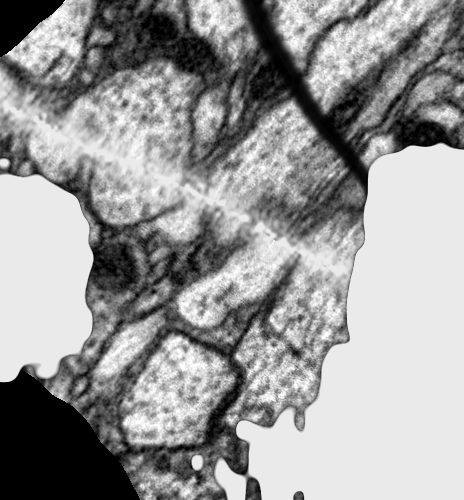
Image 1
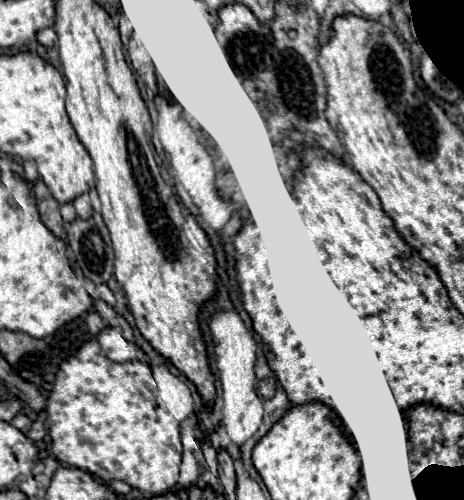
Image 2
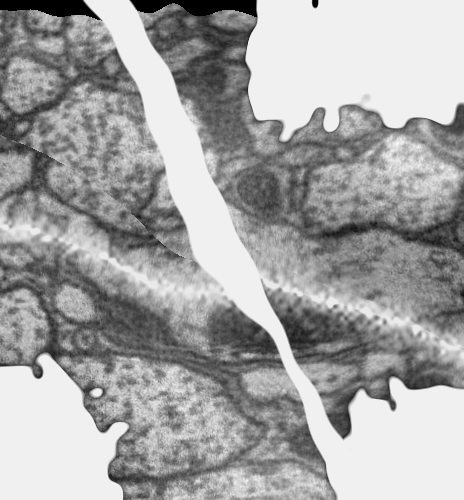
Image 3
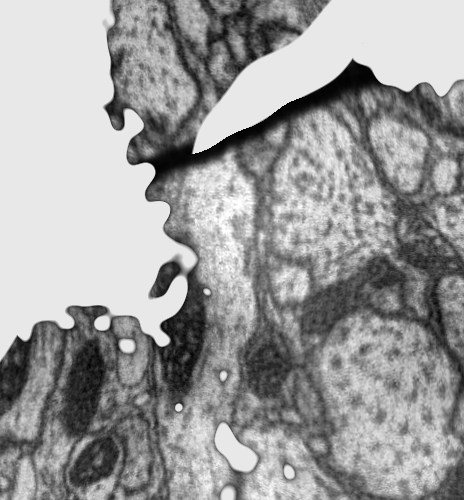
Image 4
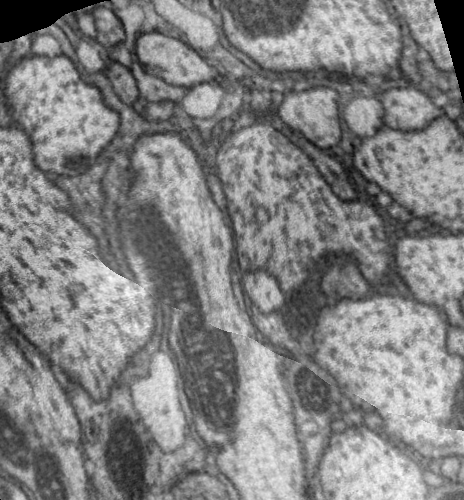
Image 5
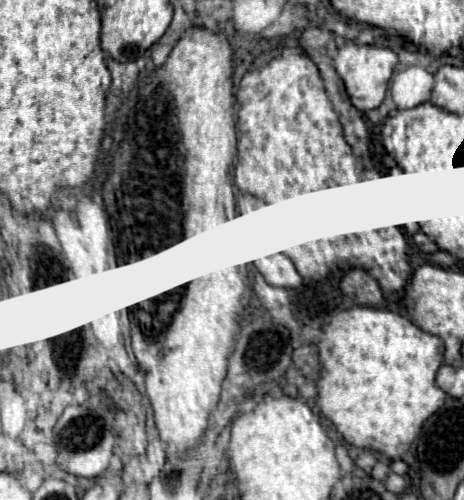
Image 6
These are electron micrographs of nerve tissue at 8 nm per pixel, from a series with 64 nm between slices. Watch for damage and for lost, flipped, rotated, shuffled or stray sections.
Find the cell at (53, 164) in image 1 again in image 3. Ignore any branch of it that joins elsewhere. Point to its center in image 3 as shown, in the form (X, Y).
(29, 83)

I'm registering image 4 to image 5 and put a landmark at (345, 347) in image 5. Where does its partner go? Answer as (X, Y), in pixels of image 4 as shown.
(352, 368)

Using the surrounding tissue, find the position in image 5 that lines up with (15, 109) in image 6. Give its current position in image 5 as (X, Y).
(23, 263)

